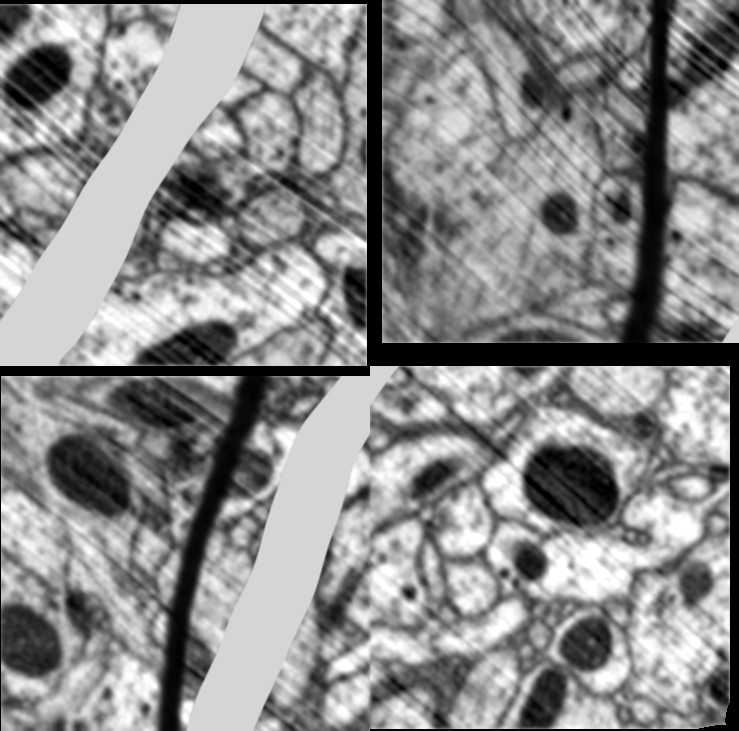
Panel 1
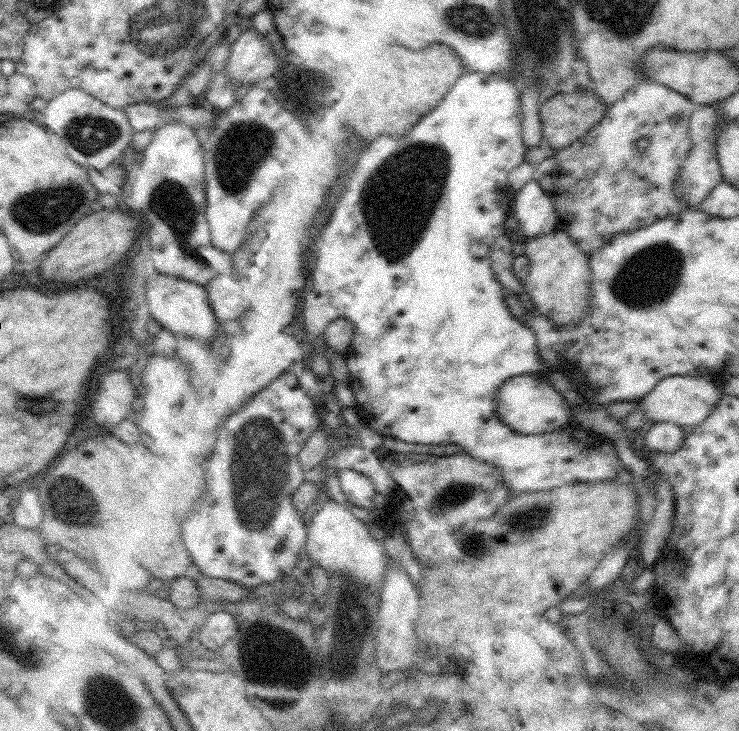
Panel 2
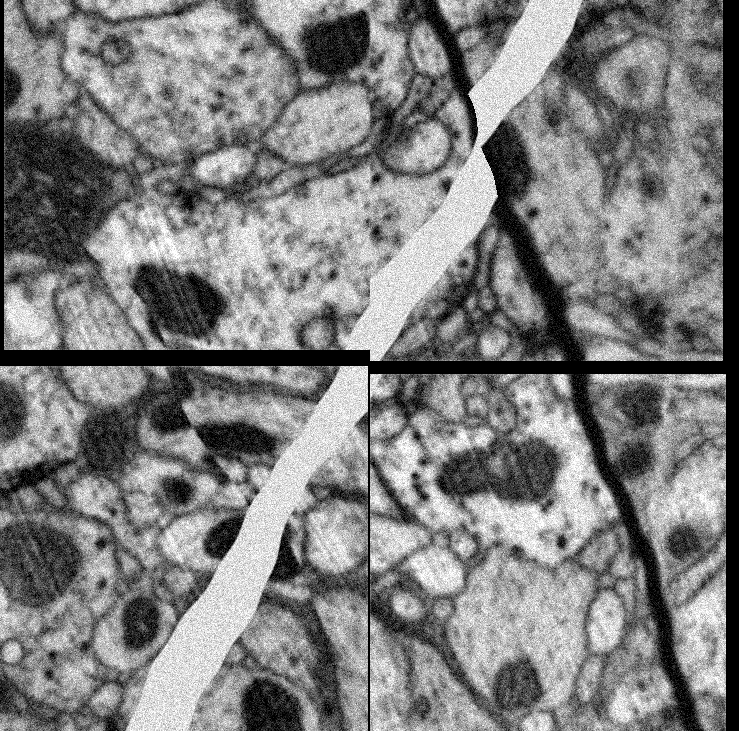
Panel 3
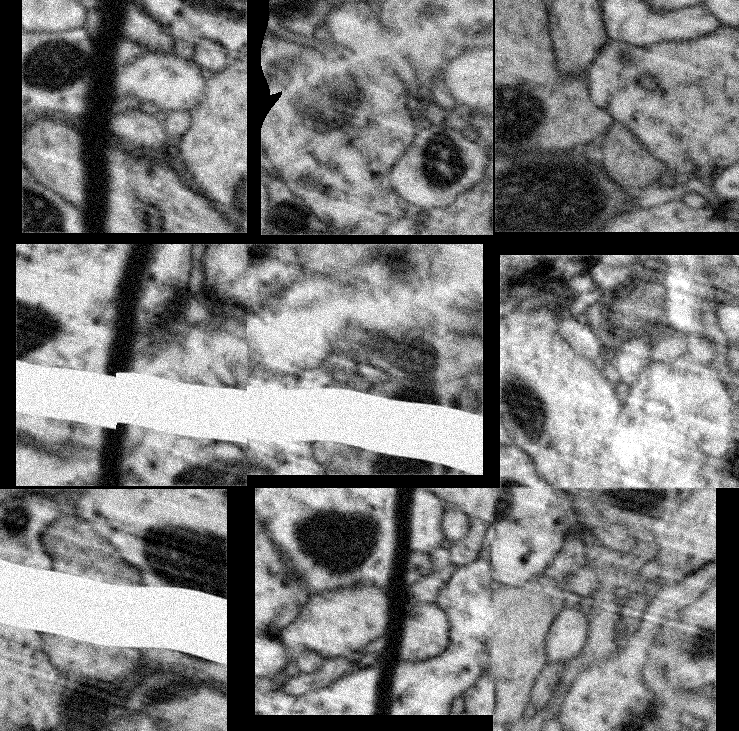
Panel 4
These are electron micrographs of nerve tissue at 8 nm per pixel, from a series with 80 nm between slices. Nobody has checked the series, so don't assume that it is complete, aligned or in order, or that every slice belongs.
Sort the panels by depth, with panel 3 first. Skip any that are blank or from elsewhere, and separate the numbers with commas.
3, 4, 2, 1

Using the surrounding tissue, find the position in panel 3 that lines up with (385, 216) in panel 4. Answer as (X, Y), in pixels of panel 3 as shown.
(82, 686)

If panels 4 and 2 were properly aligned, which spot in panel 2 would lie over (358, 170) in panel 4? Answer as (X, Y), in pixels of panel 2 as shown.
(87, 62)

